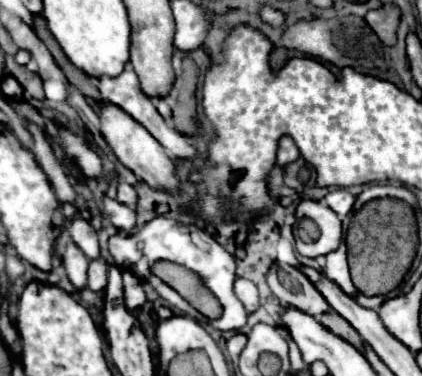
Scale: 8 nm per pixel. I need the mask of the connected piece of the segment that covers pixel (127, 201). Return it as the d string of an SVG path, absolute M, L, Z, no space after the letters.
M118 185L118 201L122 201L124 205L128 205L128 207L136 207L136 203L138 203L138 195L136 195L136 189L134 187L130 187L130 185Z

